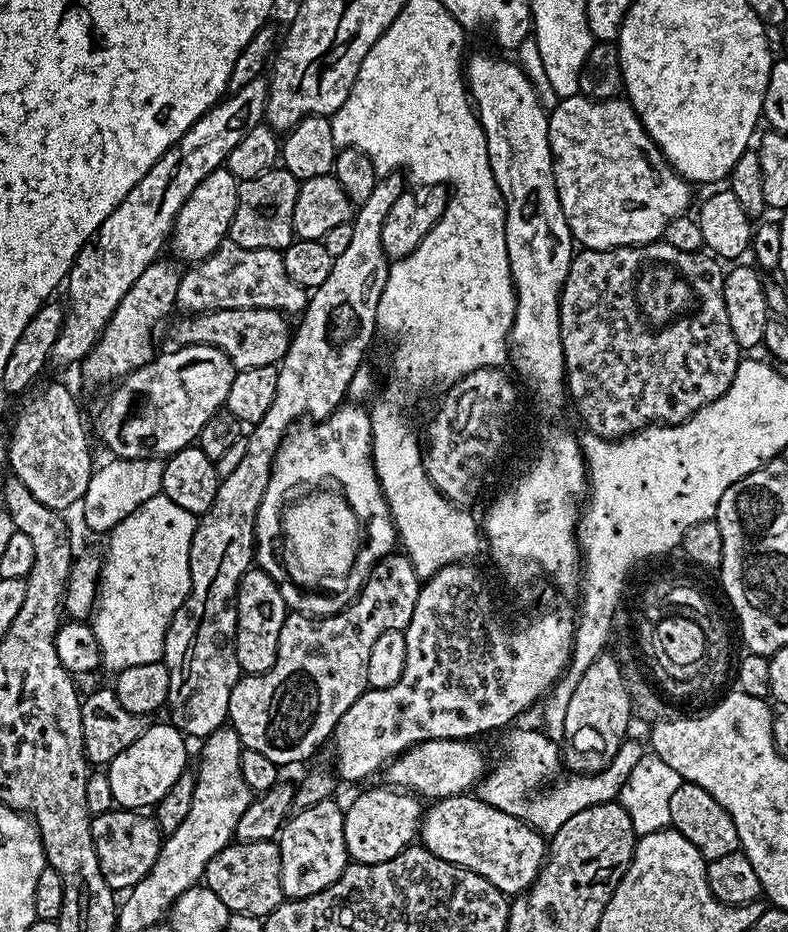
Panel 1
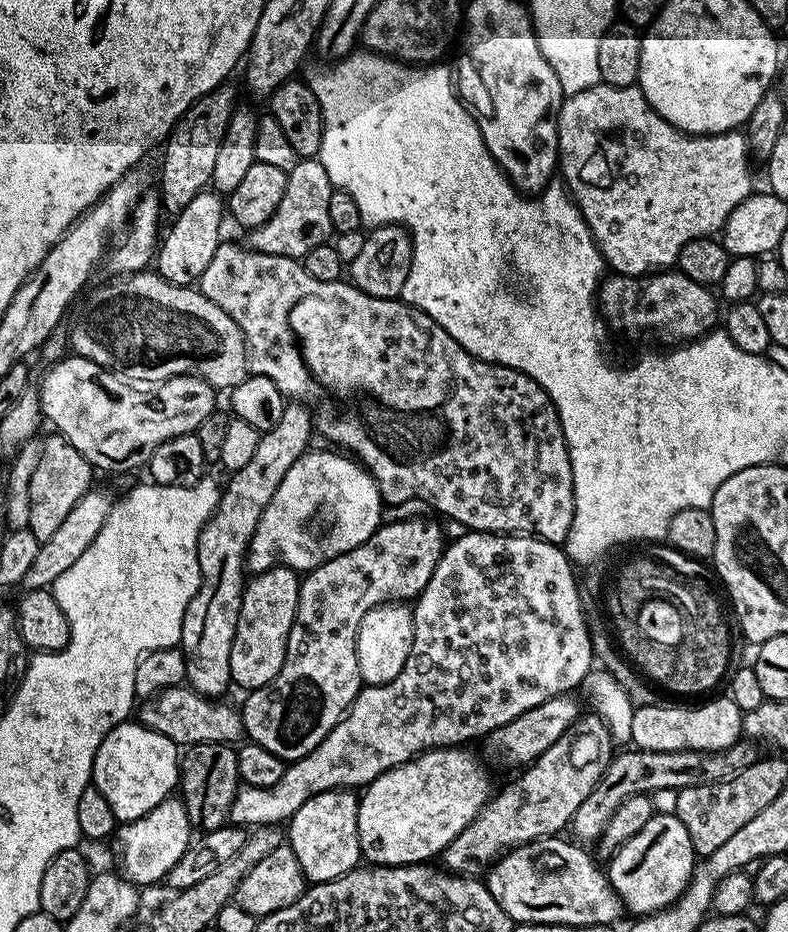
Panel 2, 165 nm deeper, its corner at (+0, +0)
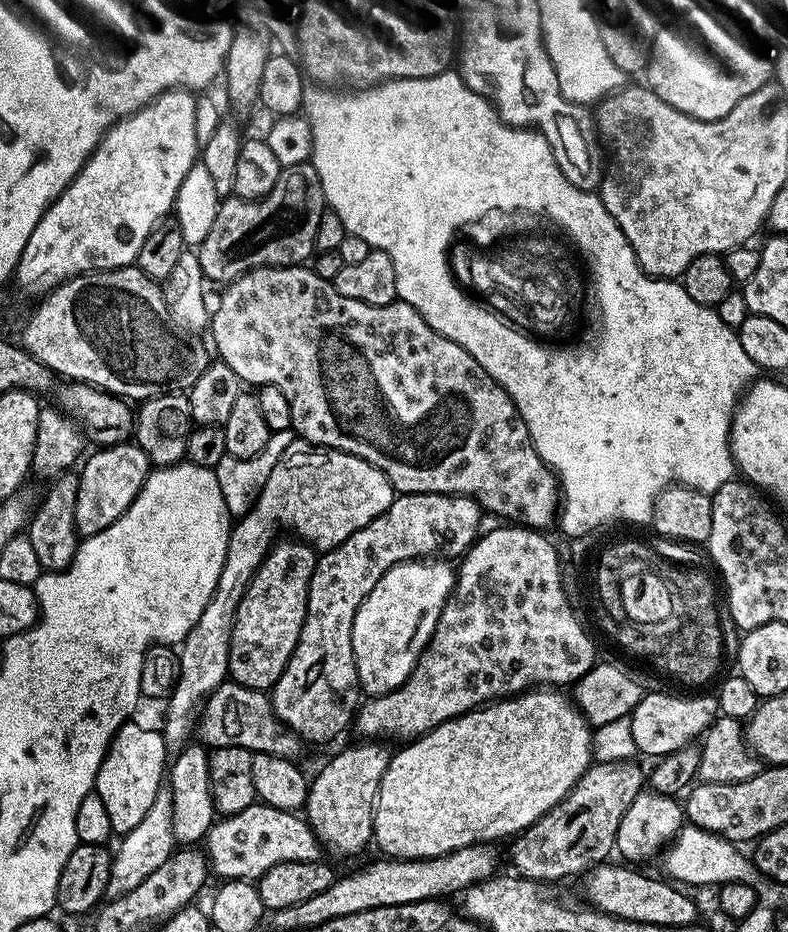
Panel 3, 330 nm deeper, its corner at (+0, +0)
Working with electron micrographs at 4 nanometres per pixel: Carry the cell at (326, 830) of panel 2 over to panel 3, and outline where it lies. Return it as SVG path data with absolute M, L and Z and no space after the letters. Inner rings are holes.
M360 742L353 748L344 748L320 773L311 777L308 785L308 800L303 806L308 825L320 839L325 849L333 848L344 856L352 856L363 850L373 839L372 809L376 807L376 795L382 782L382 774L386 774L386 766L390 759L389 749L384 749L380 742Z

